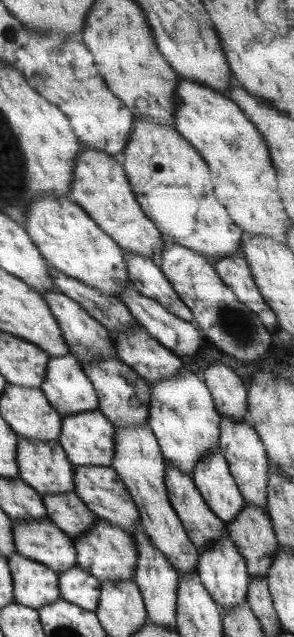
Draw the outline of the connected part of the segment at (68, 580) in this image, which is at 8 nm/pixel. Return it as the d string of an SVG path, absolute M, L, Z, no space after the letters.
M78 567L63 570L57 577L59 597L86 611L94 612L100 595L100 582Z

